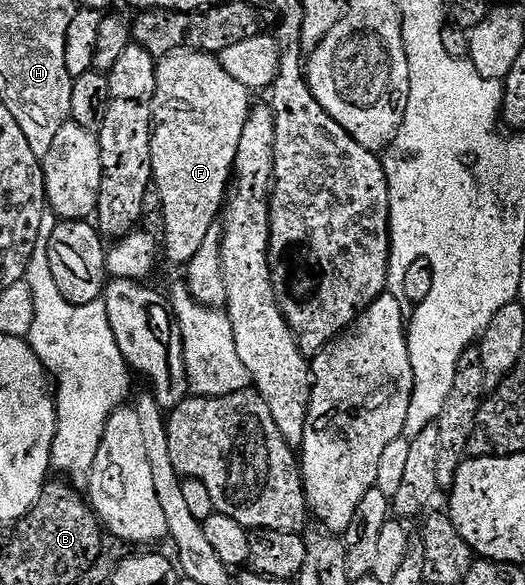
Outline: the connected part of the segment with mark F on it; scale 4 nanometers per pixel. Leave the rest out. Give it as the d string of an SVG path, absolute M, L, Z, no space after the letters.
M177 49L175 53L169 53L168 56L158 61L158 70L156 71L156 95L154 96L154 124L150 134L150 146L152 147L152 171L154 179L153 188L158 189L158 197L162 200L162 209L160 208L160 216L162 222L166 224L164 240L166 240L166 249L164 245L164 257L170 261L175 261L181 267L189 266L190 261L196 255L196 251L200 251L200 247L204 243L204 239L215 228L214 220L219 220L220 214L224 209L224 202L228 197L228 190L232 185L232 170L234 168L234 160L236 159L236 151L240 147L240 135L244 135L244 123L250 117L252 108L251 90L244 87L244 83L240 83L236 79L232 79L232 75L228 75L228 71L222 65L221 60L213 53L201 53L195 49Z

